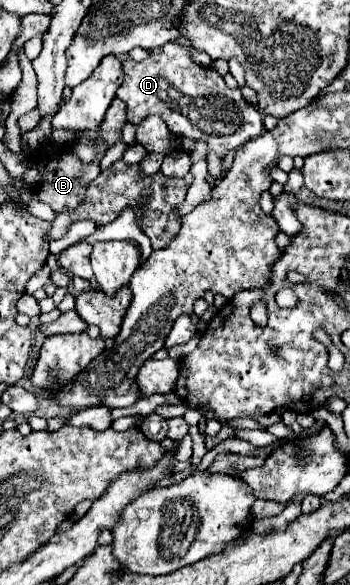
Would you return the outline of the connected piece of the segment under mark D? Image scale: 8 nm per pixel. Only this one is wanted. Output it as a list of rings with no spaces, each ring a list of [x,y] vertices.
[[[176,41],[152,49],[148,59],[140,63],[126,59],[122,69],[124,83],[118,87],[116,97],[126,103],[128,121],[138,125],[150,115],[160,115],[174,135],[206,141],[210,147],[208,169],[214,179],[224,173],[220,161],[228,151],[238,149],[248,139],[254,139],[264,131],[262,113],[244,99],[242,91],[230,89],[212,67],[192,63],[188,49]]]

